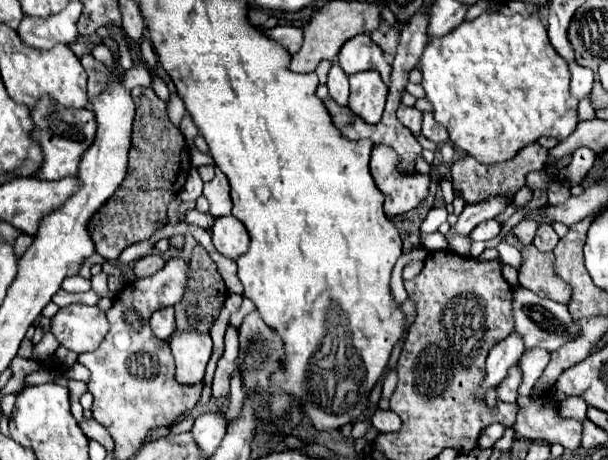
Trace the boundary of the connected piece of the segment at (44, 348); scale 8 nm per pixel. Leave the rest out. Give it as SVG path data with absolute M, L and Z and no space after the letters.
M41 317L41 325L45 327L45 337L43 337L41 343L33 345L33 355L31 355L31 359L37 359L37 361L47 359L47 357L51 357L51 355L55 353L55 349L59 347L59 341L57 341L57 339L53 337L53 333L49 331L49 323L51 323L51 319Z

